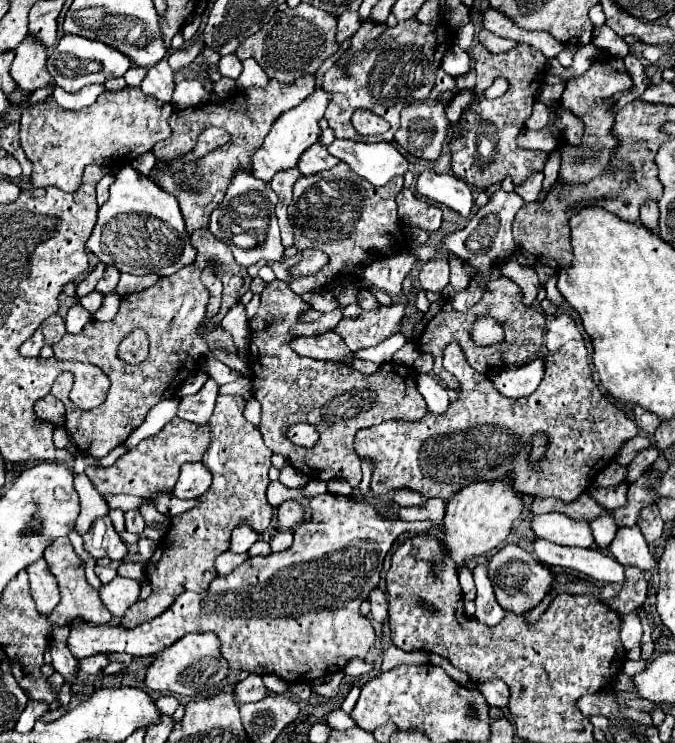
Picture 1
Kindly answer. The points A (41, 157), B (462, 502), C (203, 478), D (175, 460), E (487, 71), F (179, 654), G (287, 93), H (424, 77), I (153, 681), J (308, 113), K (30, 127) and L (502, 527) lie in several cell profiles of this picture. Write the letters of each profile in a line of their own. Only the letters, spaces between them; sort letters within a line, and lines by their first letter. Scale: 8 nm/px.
A K
B L
C
D
E
F I
G
H
J

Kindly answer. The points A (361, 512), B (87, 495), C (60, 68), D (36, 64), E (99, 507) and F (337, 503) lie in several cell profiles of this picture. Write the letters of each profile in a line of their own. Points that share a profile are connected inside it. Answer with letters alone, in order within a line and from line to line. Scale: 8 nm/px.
A F
B E
C
D

